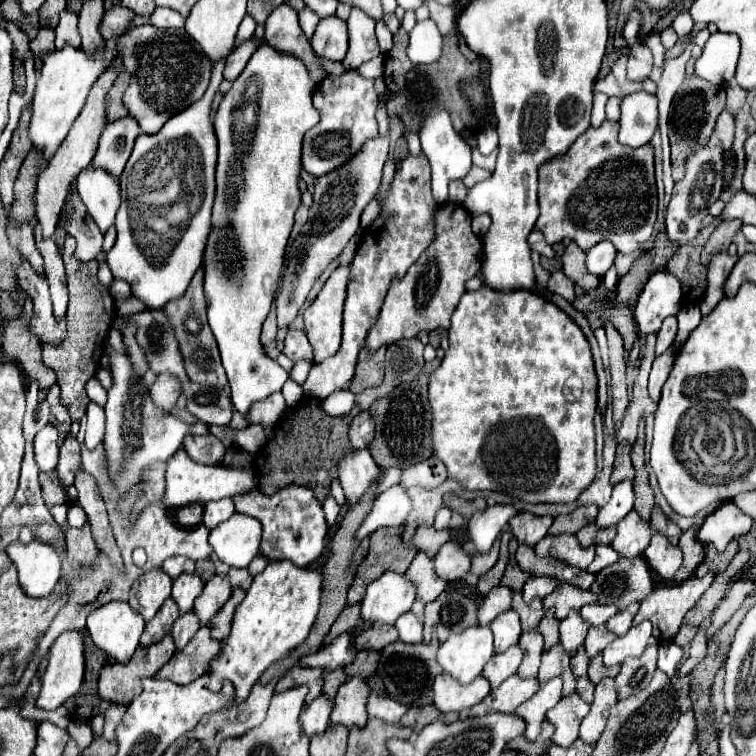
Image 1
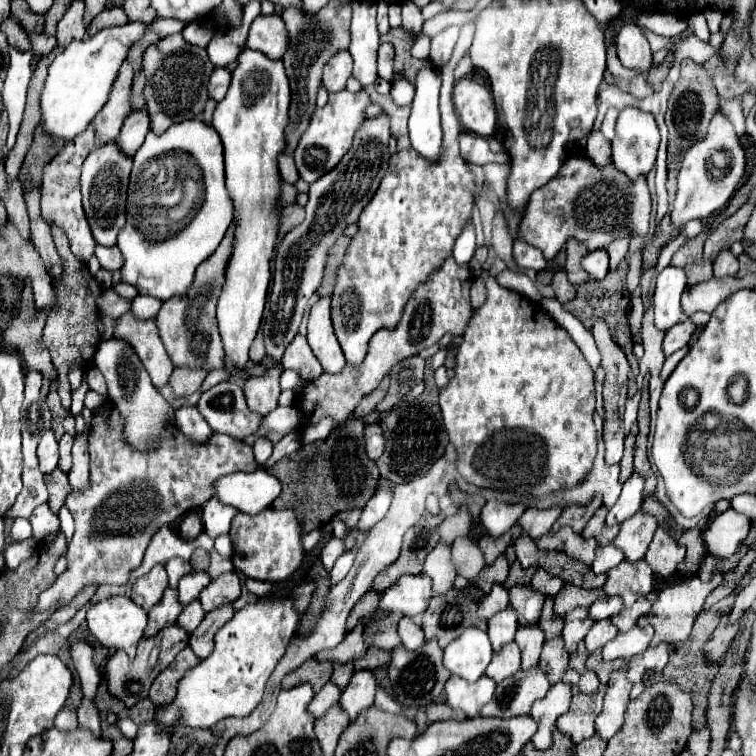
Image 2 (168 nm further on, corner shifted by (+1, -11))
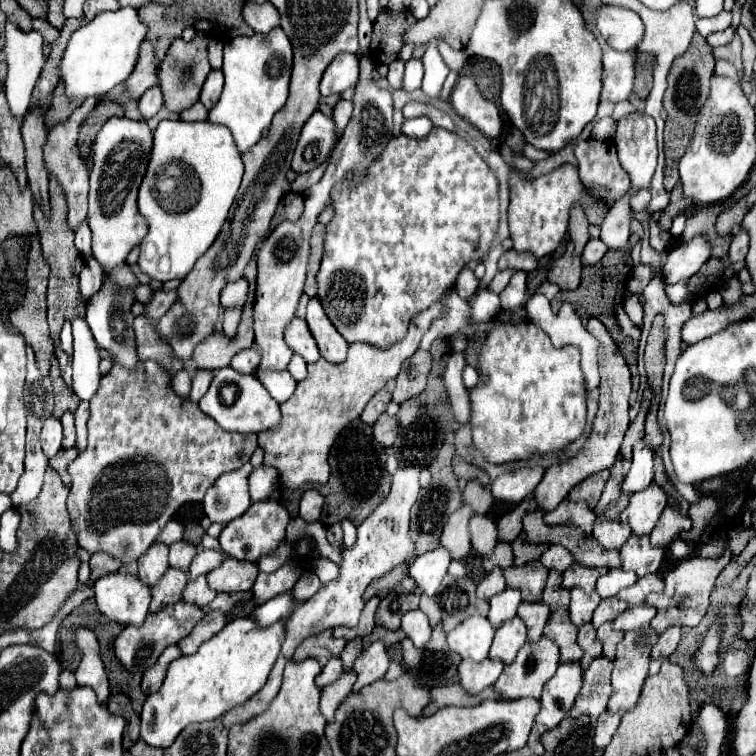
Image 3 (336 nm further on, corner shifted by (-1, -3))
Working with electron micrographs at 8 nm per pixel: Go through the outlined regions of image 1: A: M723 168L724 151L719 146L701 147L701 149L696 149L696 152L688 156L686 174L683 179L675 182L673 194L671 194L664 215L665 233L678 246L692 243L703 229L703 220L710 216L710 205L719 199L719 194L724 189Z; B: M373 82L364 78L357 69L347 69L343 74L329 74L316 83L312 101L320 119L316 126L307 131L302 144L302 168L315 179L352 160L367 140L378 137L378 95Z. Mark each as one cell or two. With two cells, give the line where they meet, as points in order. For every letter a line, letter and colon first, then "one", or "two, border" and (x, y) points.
A: one
B: one

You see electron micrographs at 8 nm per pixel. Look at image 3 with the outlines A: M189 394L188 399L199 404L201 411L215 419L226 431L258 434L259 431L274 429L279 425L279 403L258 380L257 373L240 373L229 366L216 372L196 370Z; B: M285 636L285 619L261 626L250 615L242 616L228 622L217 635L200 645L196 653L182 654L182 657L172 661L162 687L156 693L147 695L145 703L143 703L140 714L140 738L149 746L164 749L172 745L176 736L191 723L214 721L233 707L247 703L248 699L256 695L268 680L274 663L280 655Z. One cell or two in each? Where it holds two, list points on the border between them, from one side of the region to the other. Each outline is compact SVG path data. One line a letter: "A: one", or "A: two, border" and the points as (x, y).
A: two, border (213, 372), (209, 386), (199, 400), (199, 403)
B: one

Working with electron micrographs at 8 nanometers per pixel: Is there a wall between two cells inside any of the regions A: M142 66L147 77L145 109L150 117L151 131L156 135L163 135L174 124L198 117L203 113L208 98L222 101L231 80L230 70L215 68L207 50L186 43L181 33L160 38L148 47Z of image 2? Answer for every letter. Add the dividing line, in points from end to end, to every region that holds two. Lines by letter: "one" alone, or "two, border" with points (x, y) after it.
A: two, border (215, 68), (207, 80), (206, 89), (209, 97)

